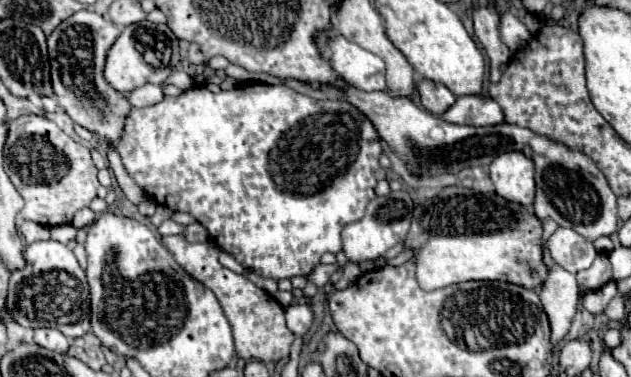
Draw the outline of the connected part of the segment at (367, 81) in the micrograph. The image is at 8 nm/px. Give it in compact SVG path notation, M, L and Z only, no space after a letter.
M335 35L331 41L331 63L335 71L355 89L361 91L383 91L387 89L385 81L385 63L377 55L365 51L357 43L347 41L343 35Z

